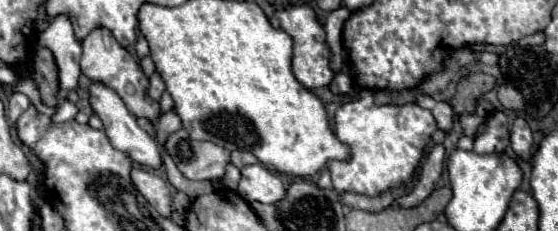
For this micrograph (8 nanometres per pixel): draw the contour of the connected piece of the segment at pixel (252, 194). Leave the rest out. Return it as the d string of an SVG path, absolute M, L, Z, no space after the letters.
M248 165L242 169L238 195L248 203L278 203L286 195L284 183L262 165Z

